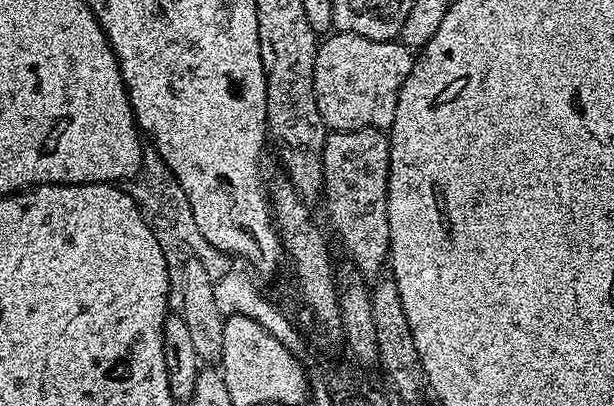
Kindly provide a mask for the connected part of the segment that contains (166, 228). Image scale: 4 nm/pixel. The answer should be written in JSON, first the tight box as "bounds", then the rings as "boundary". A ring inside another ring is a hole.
{"bounds":[130,145,229,277],"boundary":[[[151,145],[143,148],[140,169],[130,183],[130,194],[138,205],[140,216],[144,218],[146,225],[150,225],[154,237],[158,237],[158,245],[162,245],[165,253],[172,253],[175,247],[189,247],[192,250],[189,252],[203,261],[208,275],[217,277],[229,270],[229,256],[214,249],[202,237],[202,233],[198,233],[198,225],[194,225],[194,213],[190,213],[190,201],[186,193],[182,193],[182,185],[178,185],[166,161],[162,161],[156,148]]]}

